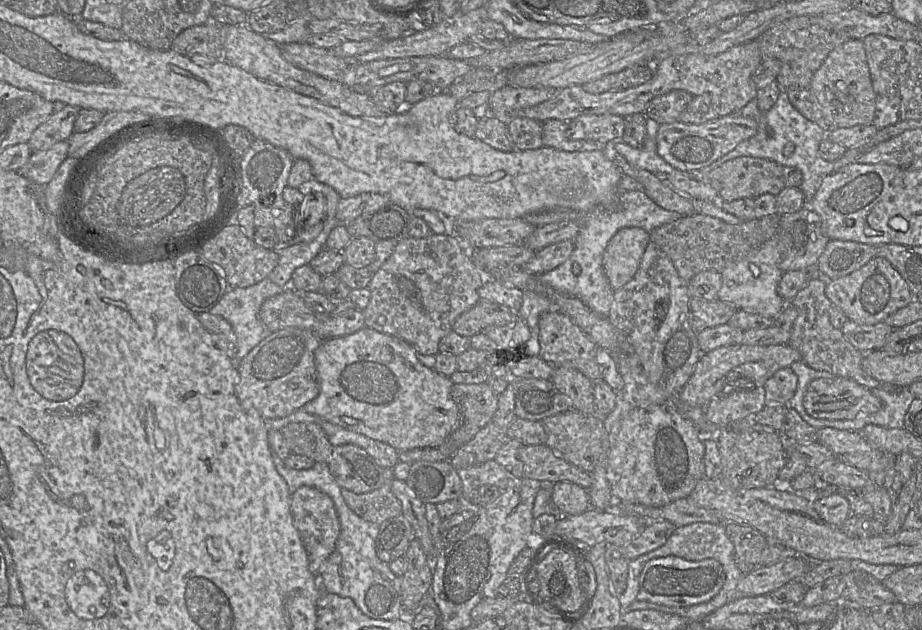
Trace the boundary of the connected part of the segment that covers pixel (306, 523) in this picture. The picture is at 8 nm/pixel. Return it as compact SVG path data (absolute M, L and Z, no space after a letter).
M301 486L291 494L291 514L308 555L308 567L317 578L321 569L335 549L340 533L340 521L333 500L324 492Z

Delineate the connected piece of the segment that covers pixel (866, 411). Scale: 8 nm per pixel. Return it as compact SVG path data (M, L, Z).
M818 378L810 382L803 398L806 412L816 419L851 420L857 416L866 416L878 412L882 402L872 391L857 382L843 378Z

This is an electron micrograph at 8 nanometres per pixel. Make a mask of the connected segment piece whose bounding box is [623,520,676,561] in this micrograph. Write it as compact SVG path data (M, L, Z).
M652 521L623 547L623 555L632 561L639 556L663 546L676 527L669 521Z

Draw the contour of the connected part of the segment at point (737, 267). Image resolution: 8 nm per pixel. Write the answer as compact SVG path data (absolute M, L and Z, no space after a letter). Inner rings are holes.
M776 235L746 256L726 265L720 272L722 285L717 299L730 303L737 309L776 319L787 305L787 301L777 292L778 283L783 275L779 261L779 241Z

